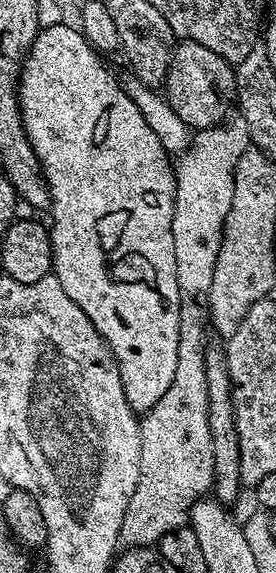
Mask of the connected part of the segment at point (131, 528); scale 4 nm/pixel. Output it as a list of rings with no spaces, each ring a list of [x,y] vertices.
[[[239,116],[230,117],[221,123],[220,126],[212,126],[206,130],[196,131],[192,135],[192,142],[183,154],[176,159],[175,177],[177,187],[175,188],[175,216],[173,217],[173,235],[175,236],[175,276],[179,284],[179,360],[175,363],[175,380],[171,380],[171,388],[167,388],[167,392],[163,392],[159,404],[155,404],[155,408],[145,411],[140,419],[141,424],[141,455],[139,456],[139,484],[135,484],[135,496],[131,496],[131,500],[127,504],[127,512],[123,512],[123,520],[121,521],[120,541],[126,547],[130,546],[153,546],[160,543],[161,537],[167,532],[171,532],[175,528],[186,525],[189,509],[193,507],[194,502],[206,497],[213,488],[213,469],[215,468],[215,456],[211,448],[211,430],[209,428],[209,409],[207,408],[207,376],[205,372],[205,351],[207,343],[204,342],[205,330],[207,326],[207,316],[205,313],[205,303],[209,299],[209,289],[211,288],[211,276],[215,276],[215,260],[219,260],[219,248],[223,240],[223,224],[227,220],[227,212],[231,208],[231,196],[235,196],[235,180],[233,173],[235,172],[235,164],[239,160],[239,156],[243,156],[245,150],[250,149],[251,143],[249,133],[247,132],[247,124]]]

